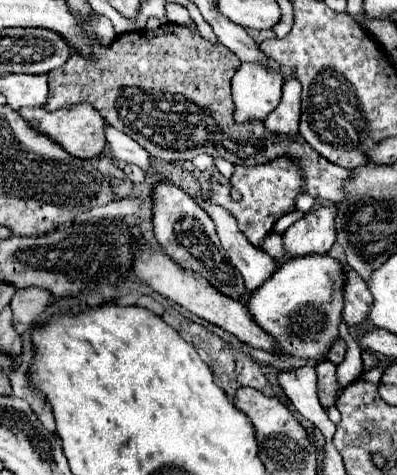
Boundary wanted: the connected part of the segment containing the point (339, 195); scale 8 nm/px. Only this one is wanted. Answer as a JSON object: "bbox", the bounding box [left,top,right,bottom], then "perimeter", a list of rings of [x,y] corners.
{"bbox":[46,24,354,202],"perimeter":[[[170,24],[170,30],[174,32],[162,32],[154,36],[142,36],[142,32],[128,32],[120,34],[110,46],[98,46],[94,44],[94,54],[100,56],[96,60],[88,60],[74,54],[70,60],[48,72],[50,76],[50,96],[46,110],[58,110],[72,104],[92,104],[110,126],[118,128],[120,132],[126,132],[132,140],[136,140],[152,158],[164,160],[164,162],[182,162],[182,160],[194,160],[198,154],[206,152],[210,156],[224,156],[232,164],[242,166],[256,166],[266,164],[278,156],[290,154],[298,158],[298,164],[304,168],[304,192],[314,198],[324,198],[330,202],[344,200],[344,182],[354,176],[352,170],[340,168],[326,158],[322,158],[318,152],[302,140],[302,136],[280,136],[266,130],[264,122],[260,120],[248,120],[238,124],[234,118],[230,118],[234,103],[231,93],[232,74],[240,66],[240,60],[234,52],[230,52],[222,44],[214,44],[200,36],[196,28]]]}

